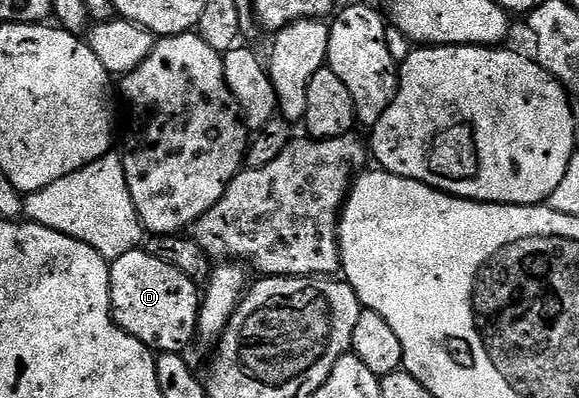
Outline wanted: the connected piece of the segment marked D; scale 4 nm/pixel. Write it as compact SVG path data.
M138 248L129 251L119 259L110 263L111 267L111 317L119 329L129 336L141 340L152 352L165 354L183 354L186 346L196 341L199 328L199 307L201 290L189 276L177 272L177 268L169 268L165 260L157 260L157 256L148 254L146 249Z

